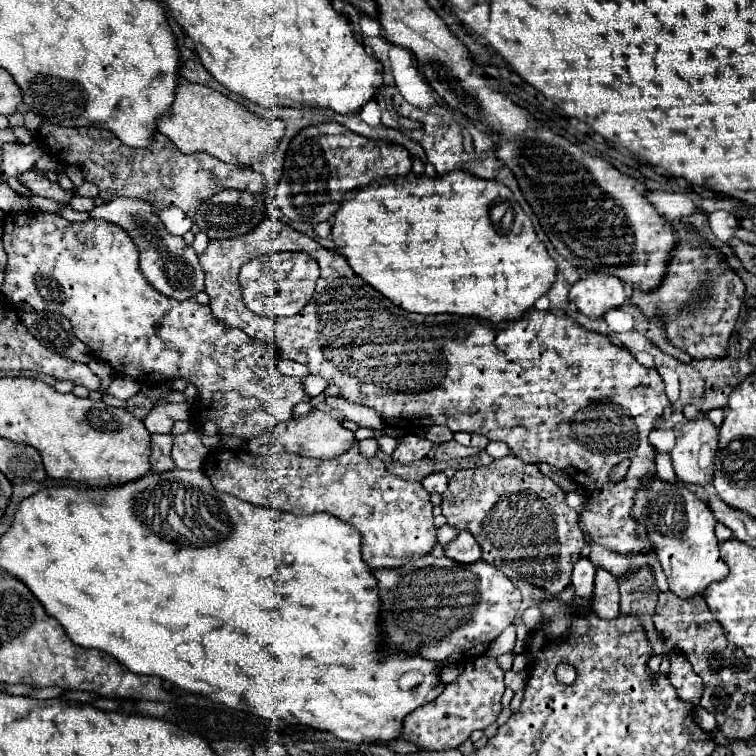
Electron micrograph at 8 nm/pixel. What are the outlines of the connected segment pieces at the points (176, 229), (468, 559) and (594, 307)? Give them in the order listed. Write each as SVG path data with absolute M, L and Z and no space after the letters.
M170 206L170 208L162 208L156 212L162 220L162 224L166 226L166 230L174 236L182 236L184 232L188 232L192 228L192 220L176 206Z
M460 532L446 548L446 556L460 564L474 564L482 560L482 548L470 532Z
M588 274L578 280L570 290L570 302L588 318L602 318L608 310L620 308L628 294L624 282L616 276Z

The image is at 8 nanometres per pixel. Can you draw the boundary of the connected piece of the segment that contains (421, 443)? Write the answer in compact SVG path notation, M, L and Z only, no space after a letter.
M404 436L404 438L398 440L396 450L392 452L392 460L402 462L402 464L408 464L408 462L426 458L426 452L430 452L430 448L432 448L432 442L426 440L426 438Z

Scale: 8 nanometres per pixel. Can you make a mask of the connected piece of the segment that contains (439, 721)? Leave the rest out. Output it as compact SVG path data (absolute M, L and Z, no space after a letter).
M478 656L464 664L462 674L446 686L446 690L432 702L420 706L408 714L404 722L404 740L410 740L424 750L450 750L460 746L470 738L474 730L484 730L496 722L502 706L500 698L504 694L504 670L498 666L496 658Z

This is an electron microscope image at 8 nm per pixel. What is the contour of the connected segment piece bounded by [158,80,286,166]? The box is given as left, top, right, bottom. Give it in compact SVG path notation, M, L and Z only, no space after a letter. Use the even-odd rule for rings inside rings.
M182 80L178 84L170 114L160 118L158 130L168 136L184 154L208 152L228 164L252 166L256 162L262 162L268 154L278 152L278 144L284 136L286 126L282 120L264 120L254 116L242 104L212 88Z

